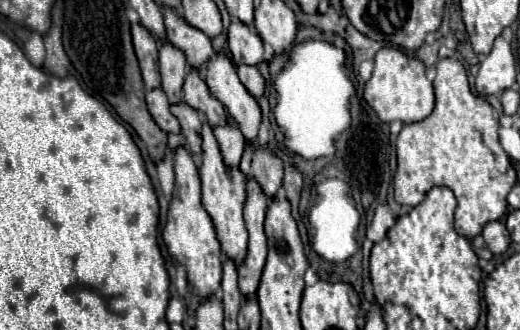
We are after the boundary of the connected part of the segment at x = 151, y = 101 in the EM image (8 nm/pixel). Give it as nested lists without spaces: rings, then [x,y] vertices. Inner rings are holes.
[[[152,90],[146,94],[146,104],[148,104],[148,110],[154,118],[154,122],[166,132],[166,134],[178,134],[180,132],[180,124],[178,120],[172,116],[170,112],[170,102],[164,94],[164,90]]]

